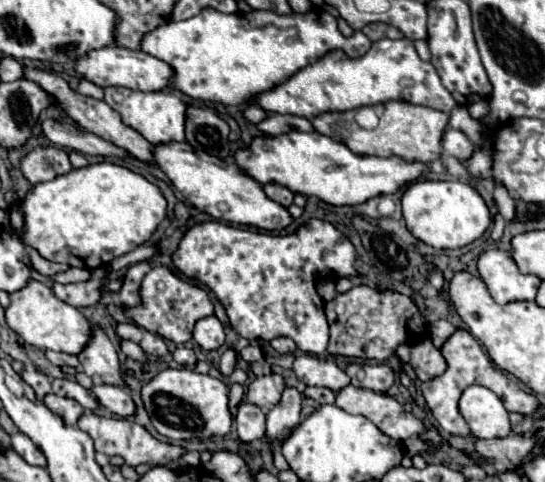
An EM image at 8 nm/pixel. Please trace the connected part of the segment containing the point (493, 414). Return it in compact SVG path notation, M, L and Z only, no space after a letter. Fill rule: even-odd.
M467 387L461 395L459 411L477 439L503 439L511 435L507 409L503 407L503 401L487 387Z

